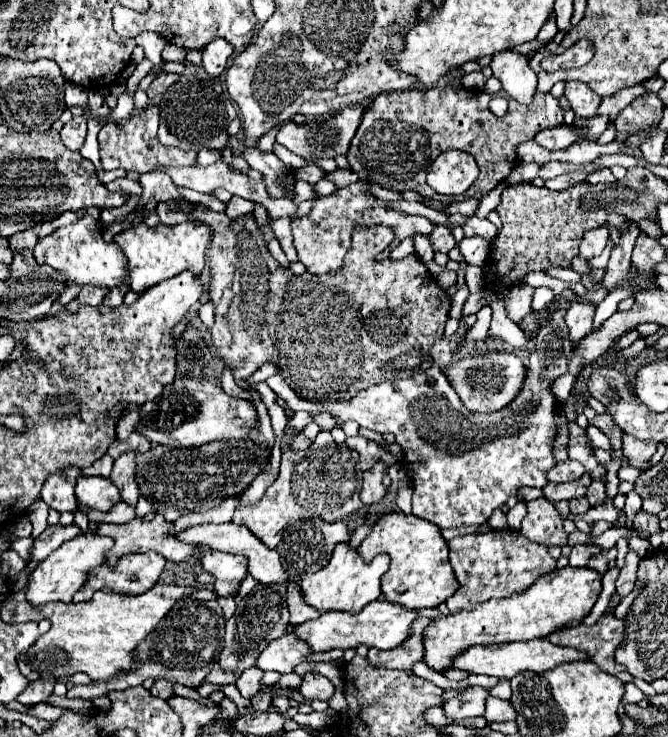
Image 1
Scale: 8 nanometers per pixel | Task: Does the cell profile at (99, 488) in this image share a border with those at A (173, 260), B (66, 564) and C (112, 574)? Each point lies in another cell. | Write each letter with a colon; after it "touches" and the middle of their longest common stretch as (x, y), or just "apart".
A: apart
B: apart
C: apart

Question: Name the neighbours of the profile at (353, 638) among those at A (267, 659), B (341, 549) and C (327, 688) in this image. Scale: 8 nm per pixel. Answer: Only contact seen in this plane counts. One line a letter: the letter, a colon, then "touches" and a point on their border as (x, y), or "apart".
A: touches (302, 639)
B: touches (350, 611)
C: apart

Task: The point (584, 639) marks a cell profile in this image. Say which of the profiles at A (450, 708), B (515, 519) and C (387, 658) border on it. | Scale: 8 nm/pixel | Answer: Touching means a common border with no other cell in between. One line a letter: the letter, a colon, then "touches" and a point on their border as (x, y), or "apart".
A: apart
B: apart
C: apart

